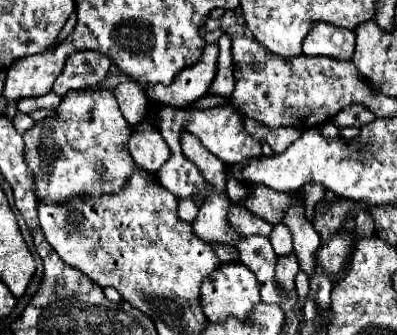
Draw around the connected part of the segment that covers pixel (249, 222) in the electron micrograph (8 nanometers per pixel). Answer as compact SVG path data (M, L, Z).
M236 204L230 206L228 210L228 220L232 224L232 228L236 228L240 234L244 236L252 236L252 234L262 234L262 236L270 236L272 232L272 224L268 224L266 220L262 220L260 216L248 212L246 208L240 208Z

